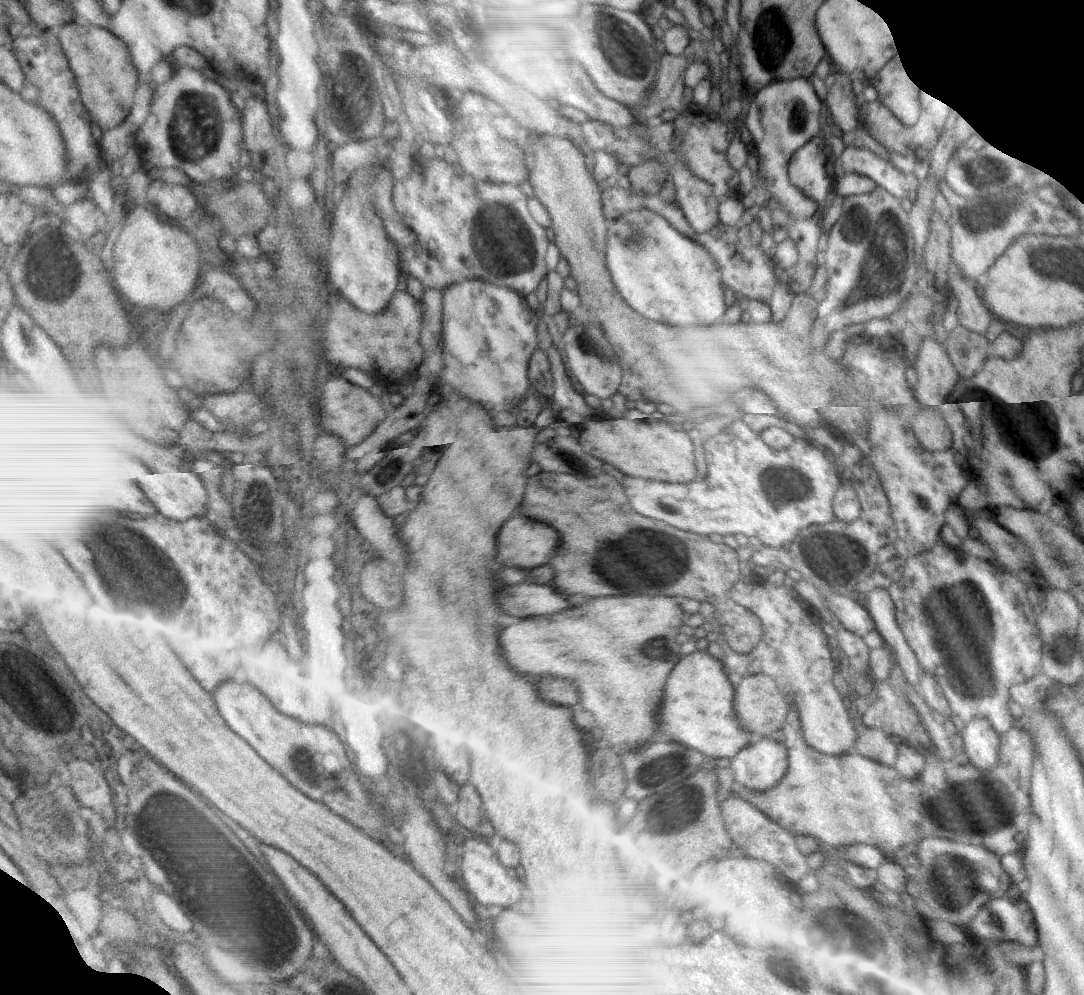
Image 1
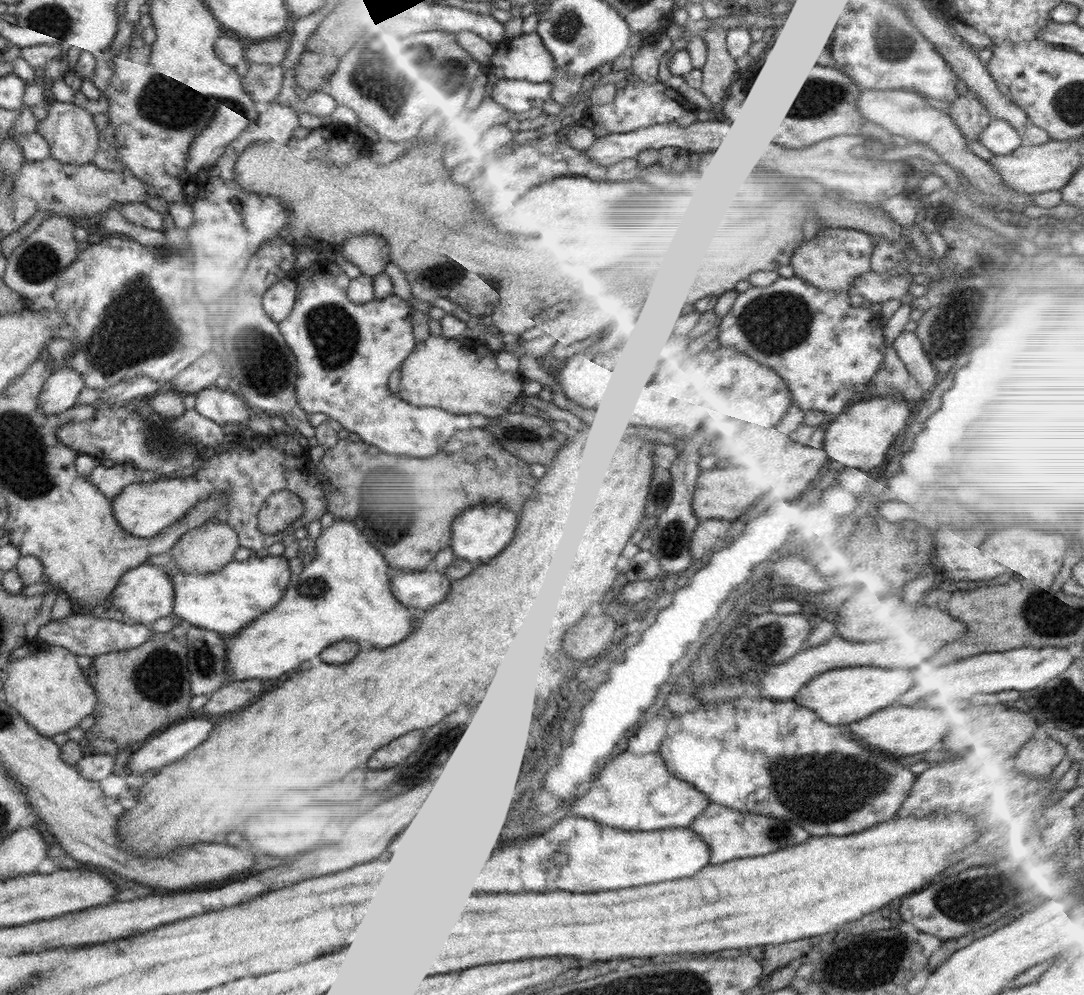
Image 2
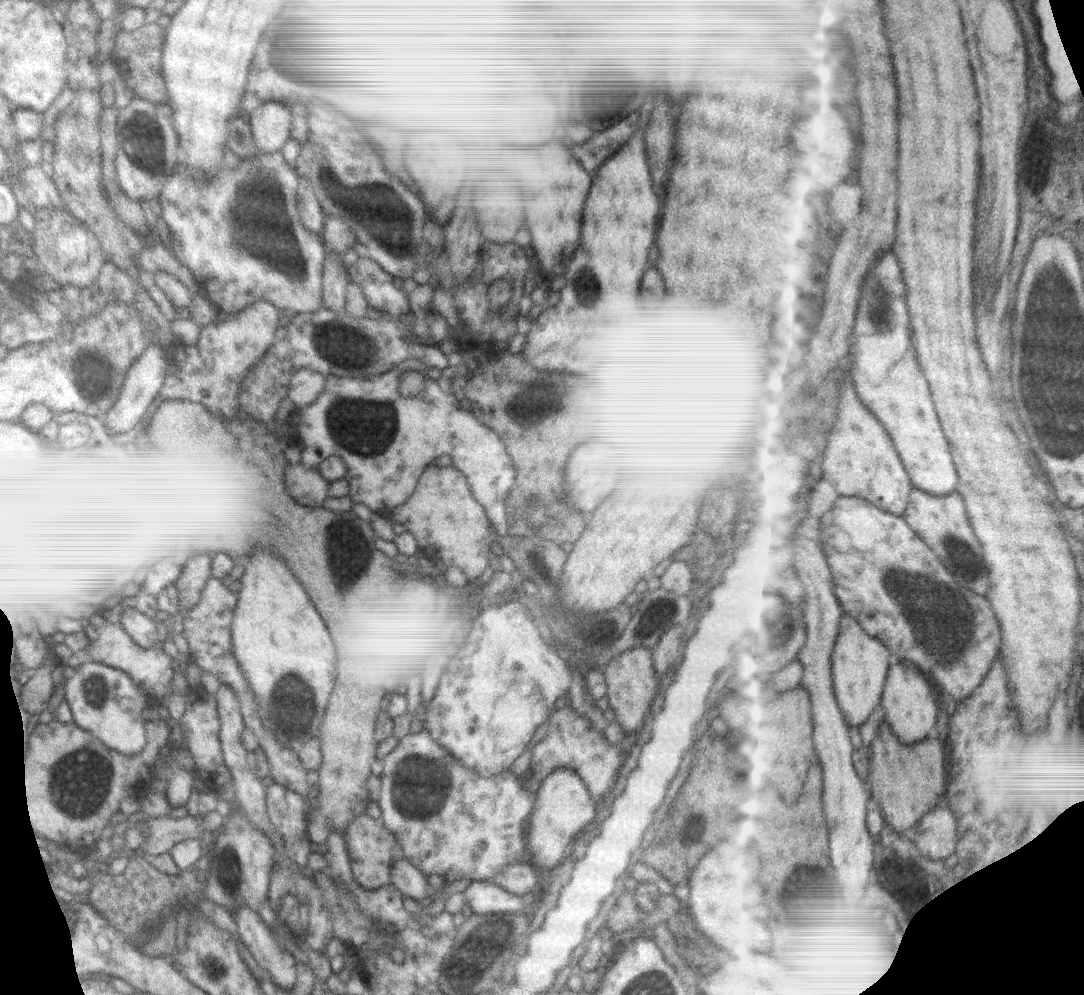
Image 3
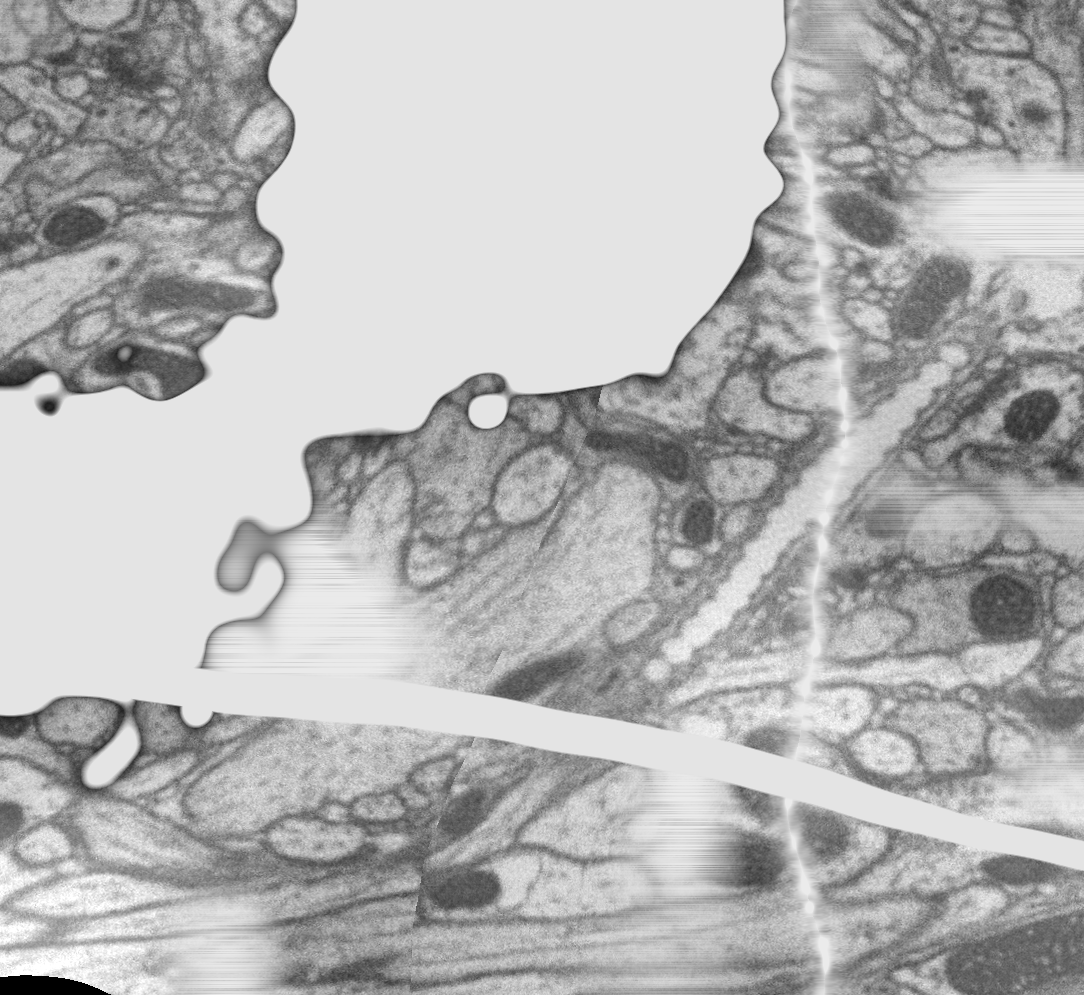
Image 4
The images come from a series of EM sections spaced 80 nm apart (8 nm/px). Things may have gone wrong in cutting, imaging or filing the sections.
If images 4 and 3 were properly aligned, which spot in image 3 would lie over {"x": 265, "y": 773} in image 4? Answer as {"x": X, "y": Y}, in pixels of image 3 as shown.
{"x": 725, "y": 132}

